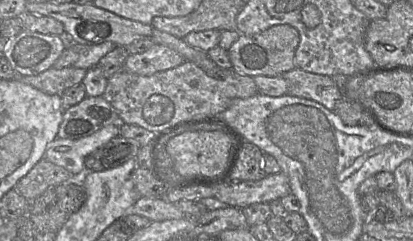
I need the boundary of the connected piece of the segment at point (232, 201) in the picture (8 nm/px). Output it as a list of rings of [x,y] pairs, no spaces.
[[[283,172],[266,175],[261,180],[248,180],[216,186],[215,198],[239,209],[255,203],[270,203],[291,193],[290,182]]]

